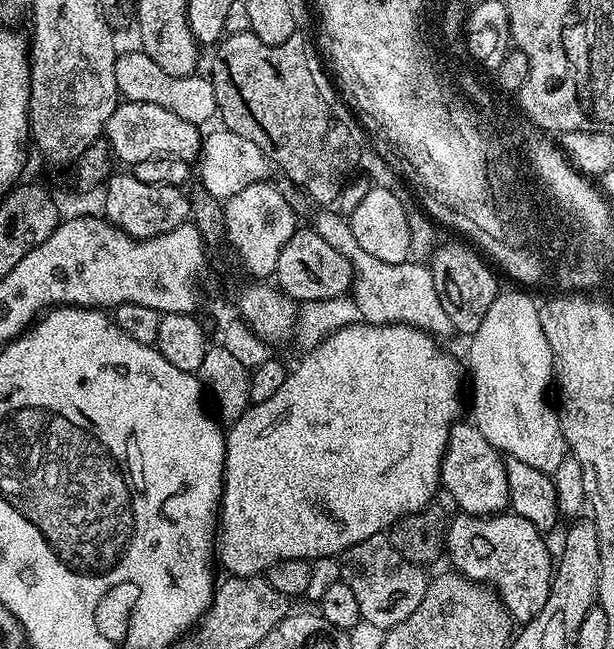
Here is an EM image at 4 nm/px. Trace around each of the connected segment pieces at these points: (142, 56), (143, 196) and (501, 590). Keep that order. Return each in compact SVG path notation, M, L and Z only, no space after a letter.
M143 50L136 52L121 51L116 58L114 78L116 79L117 93L125 101L146 102L168 108L174 114L183 116L186 122L197 126L204 126L211 116L217 115L215 90L211 79L200 77L200 74L190 76L171 76L149 58Z
M112 174L103 185L104 210L106 219L126 234L139 240L166 234L187 221L190 216L189 197L183 187L175 184L151 184L142 182L134 174L117 176Z
M456 514L446 524L446 560L457 573L468 580L485 585L500 597L506 611L517 625L523 626L537 616L546 606L546 598L552 593L554 575L554 556L548 553L548 544L544 541L545 533L535 528L526 518L515 514L497 514L494 516L470 516Z

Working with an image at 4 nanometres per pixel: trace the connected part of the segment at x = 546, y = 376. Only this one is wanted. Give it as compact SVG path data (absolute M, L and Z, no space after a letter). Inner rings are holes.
M501 291L494 298L490 310L482 318L482 326L470 337L468 348L468 360L472 363L472 416L475 426L482 430L482 434L493 446L498 449L505 457L513 456L522 461L526 466L534 466L534 470L553 474L558 470L559 463L566 457L566 445L564 435L560 429L560 418L553 401L550 399L550 389L554 384L554 373L552 371L552 355L550 354L550 342L546 342L546 334L542 334L542 322L540 321L540 309L537 301L532 301L530 297L523 296L520 292Z

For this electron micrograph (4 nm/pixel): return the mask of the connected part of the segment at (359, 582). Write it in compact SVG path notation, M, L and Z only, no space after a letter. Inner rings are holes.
M384 534L371 536L350 546L339 557L339 561L340 579L350 586L358 602L360 620L373 623L383 630L396 628L414 614L430 581L428 576L424 577L425 569L419 564L403 560Z

